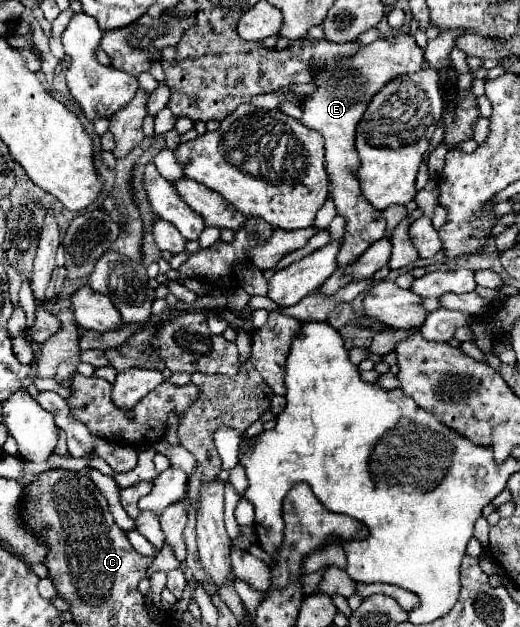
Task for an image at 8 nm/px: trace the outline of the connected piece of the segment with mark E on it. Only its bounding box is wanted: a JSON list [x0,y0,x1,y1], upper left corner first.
[301,34,423,268]

